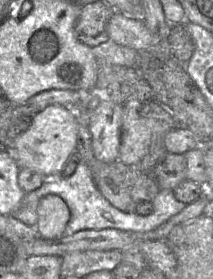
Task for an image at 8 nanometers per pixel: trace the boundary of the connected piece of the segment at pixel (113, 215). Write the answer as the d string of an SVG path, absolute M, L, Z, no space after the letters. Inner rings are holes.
M81 160L70 177L61 174L46 176L44 183L37 189L38 205L46 195L56 195L64 200L70 210L70 220L65 228L63 236L70 236L83 230L117 229L122 231L148 232L156 229L174 215L180 213L185 204L178 201L172 190L160 189L154 198L154 210L147 216L136 213L124 213L112 206L96 187L88 165Z

